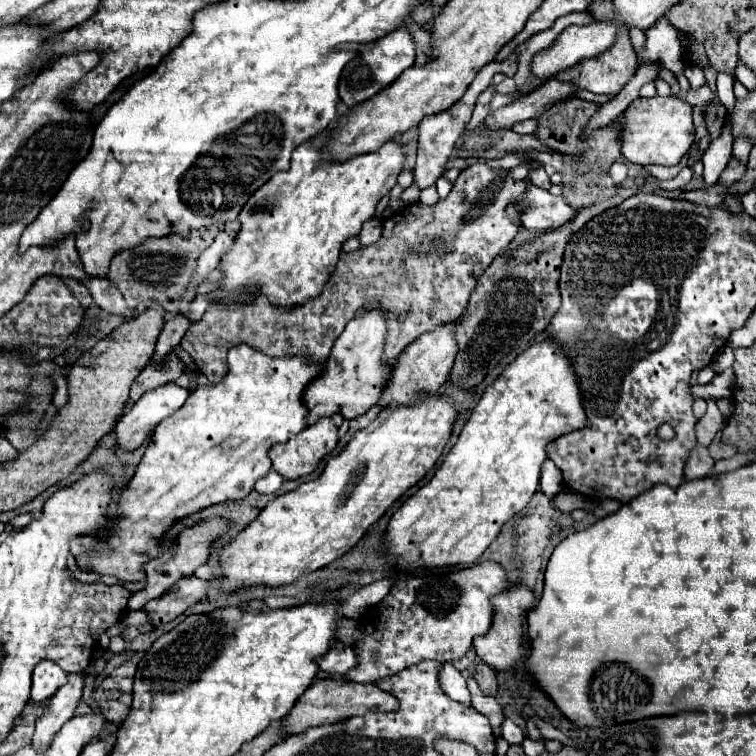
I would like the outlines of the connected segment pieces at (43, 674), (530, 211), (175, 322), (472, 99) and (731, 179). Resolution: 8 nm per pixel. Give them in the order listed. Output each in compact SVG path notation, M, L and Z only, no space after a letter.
M43 660L33 670L33 690L31 698L33 702L47 702L47 698L53 698L55 690L59 690L67 682L67 672L63 672L55 662Z
M527 182L527 190L515 200L515 204L519 206L521 226L529 230L553 230L575 216L571 206L565 204L563 196L553 196L531 182Z
M175 316L173 320L165 322L165 326L163 326L163 330L157 338L157 350L153 354L153 362L161 364L161 362L167 360L167 354L179 346L179 342L185 336L189 324L191 322L185 316Z
M491 62L487 64L477 76L475 80L471 82L471 86L467 88L467 92L463 94L463 98L459 102L455 102L449 110L441 112L441 114L435 114L435 116L429 116L429 118L423 118L423 122L419 124L419 148L417 148L417 164L415 164L415 186L419 190L427 188L427 186L433 186L437 182L437 178L443 174L445 170L445 164L449 162L451 154L453 154L453 148L455 148L455 142L461 134L465 134L465 124L471 120L471 114L473 114L473 106L477 102L477 96L489 86L489 82L493 80L493 74L499 72L499 64L497 62Z
M731 158L731 162L725 168L725 172L719 176L719 184L721 186L731 186L741 178L741 174L745 174L745 166L741 162L737 162L735 158Z

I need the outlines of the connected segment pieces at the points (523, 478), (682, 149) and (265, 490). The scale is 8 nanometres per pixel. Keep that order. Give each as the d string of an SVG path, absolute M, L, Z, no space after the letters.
M541 340L539 344L527 348L485 390L483 398L471 412L471 418L463 426L457 446L449 450L431 482L419 488L415 496L407 498L401 510L391 516L383 534L383 554L387 560L397 564L399 570L443 568L477 562L485 548L497 538L501 526L523 510L537 492L541 464L547 458L545 444L561 434L583 428L585 422L587 418L581 406L577 376L567 356L551 340Z
M675 96L635 98L627 110L627 126L623 126L623 158L633 164L661 164L675 166L689 152L695 140L695 128L691 120L691 106Z
M271 470L265 478L255 482L255 490L261 492L261 494L273 494L273 492L277 492L281 488L281 484L283 484L283 476L277 474L275 470Z

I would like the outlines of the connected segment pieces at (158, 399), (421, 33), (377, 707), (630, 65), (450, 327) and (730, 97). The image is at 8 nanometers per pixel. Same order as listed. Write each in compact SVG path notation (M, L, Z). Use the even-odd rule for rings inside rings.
M173 382L143 394L141 400L117 422L113 430L115 446L125 452L137 450L153 434L155 426L161 420L165 420L185 404L187 394L187 388L179 388Z
M415 26L415 46L419 46L419 58L415 60L415 66L417 62L422 65L429 62L429 53L431 51L431 33L421 26Z
M315 680L309 690L297 700L293 710L285 716L287 718L287 736L301 734L303 730L311 726L321 726L321 724L331 724L331 722L341 722L351 716L365 714L367 710L375 712L393 712L397 710L397 700L391 694L385 694L381 688L375 684L357 684L357 682L347 682L347 680Z
M619 34L619 42L615 42L607 54L579 62L579 66L573 66L567 72L563 70L563 74L557 74L555 78L575 82L581 90L591 90L595 94L617 94L631 80L635 66L637 60L631 40L627 34Z
M457 322L437 326L433 332L419 336L399 354L399 358L393 362L395 370L391 370L391 382L387 382L387 390L383 390L383 398L377 402L379 408L387 408L391 402L407 406L407 402L415 402L415 394L437 394L439 386L447 380L457 354L457 342L453 334L455 326Z
M721 72L717 76L717 98L727 106L733 108L735 102L735 94L733 94L733 76L729 72Z

